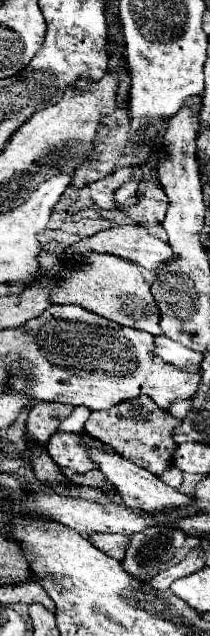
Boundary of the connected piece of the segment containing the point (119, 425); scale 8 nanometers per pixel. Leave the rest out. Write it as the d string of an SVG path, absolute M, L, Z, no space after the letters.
M134 397L130 401L122 401L122 405L114 405L106 411L94 411L86 425L114 425L114 437L124 437L124 451L126 455L136 455L134 461L148 469L150 473L158 475L166 467L172 465L172 455L178 443L174 441L174 429L178 429L182 421L170 417L164 409L158 409L150 397Z

